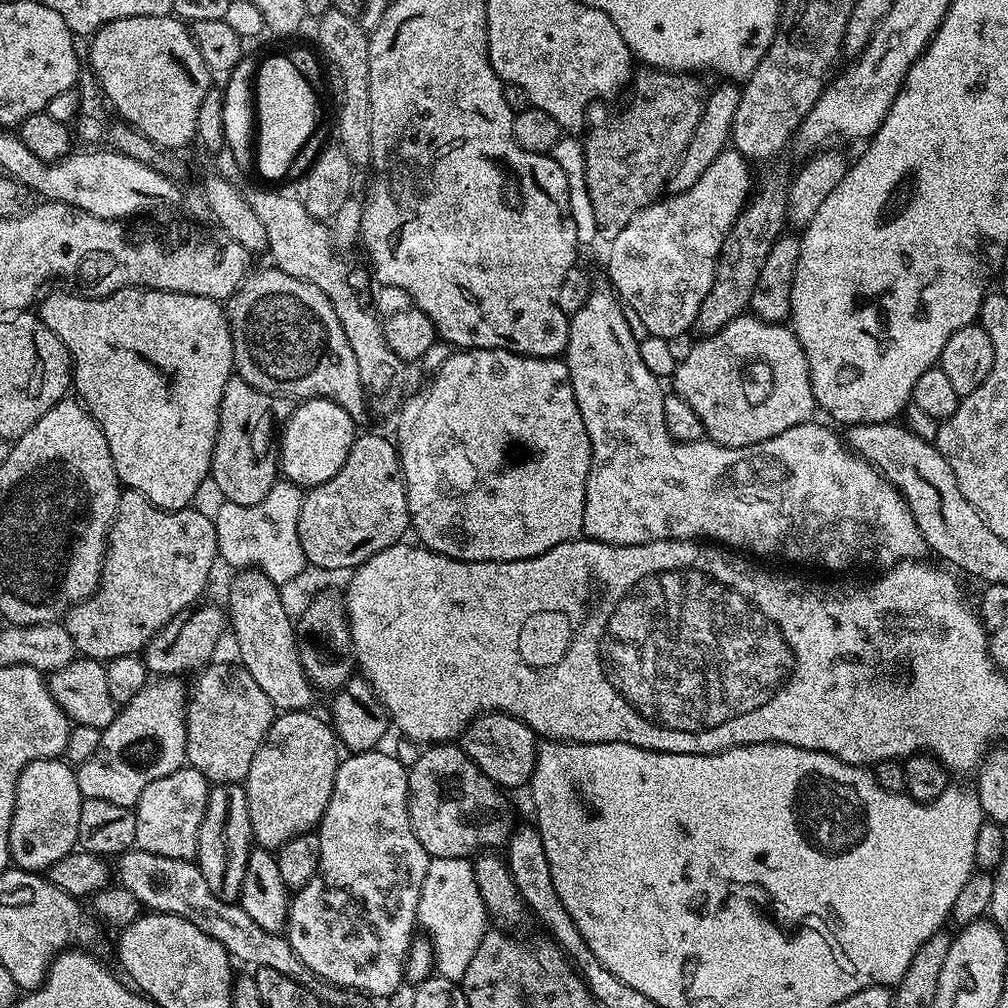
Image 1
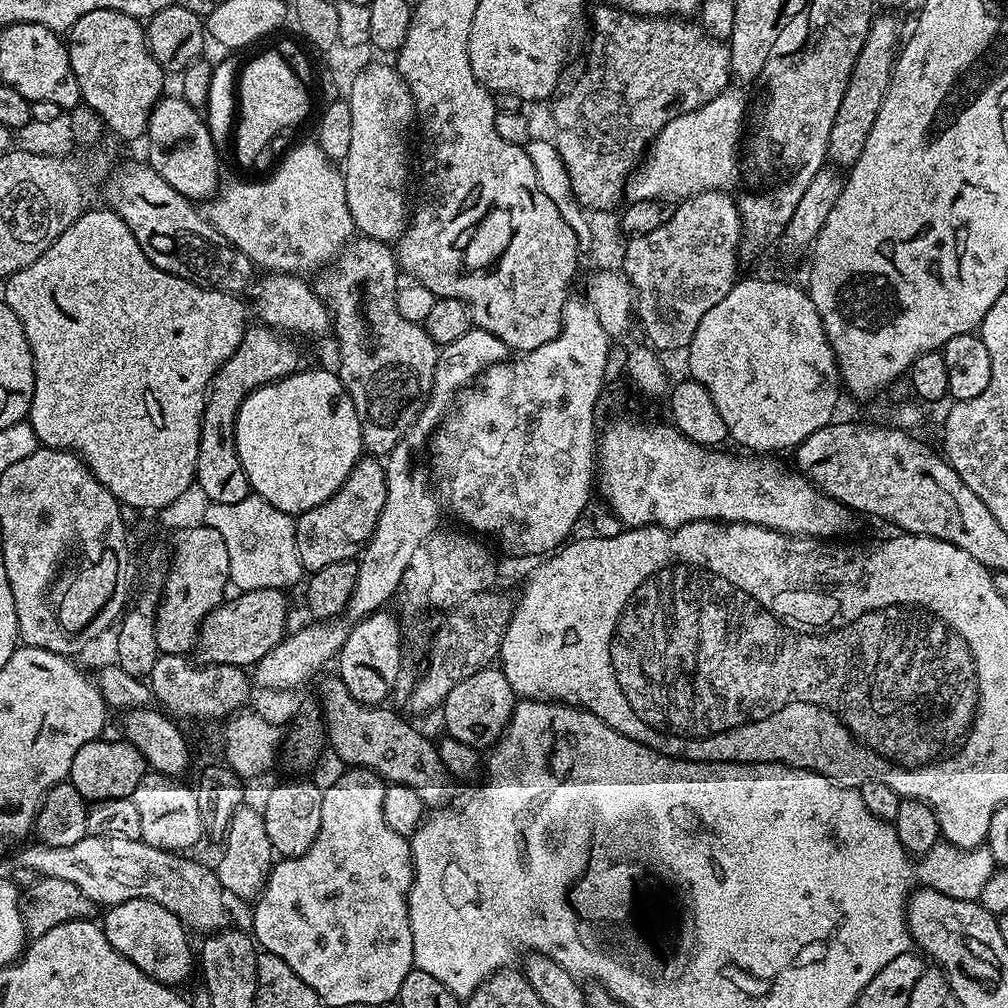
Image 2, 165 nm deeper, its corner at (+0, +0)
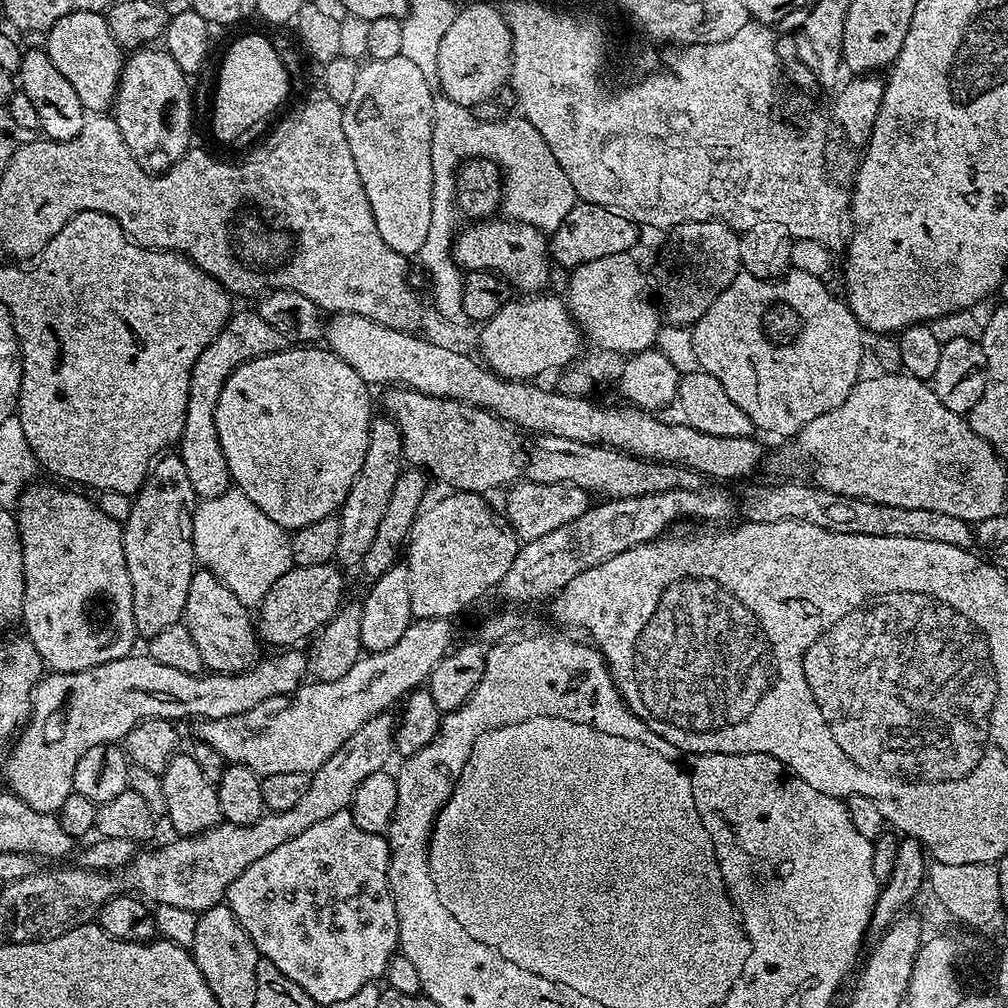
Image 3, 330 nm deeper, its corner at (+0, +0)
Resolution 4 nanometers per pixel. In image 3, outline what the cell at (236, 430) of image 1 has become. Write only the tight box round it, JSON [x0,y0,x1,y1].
[178,310,286,500]

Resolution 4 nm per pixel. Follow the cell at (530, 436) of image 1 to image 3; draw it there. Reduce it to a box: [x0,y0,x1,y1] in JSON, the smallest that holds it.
[566,252,662,354]

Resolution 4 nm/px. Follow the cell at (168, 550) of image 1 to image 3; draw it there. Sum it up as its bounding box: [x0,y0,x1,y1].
[182,570,262,673]

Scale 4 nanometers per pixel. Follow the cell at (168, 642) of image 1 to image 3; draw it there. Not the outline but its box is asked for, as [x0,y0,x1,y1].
[258,562,345,650]

